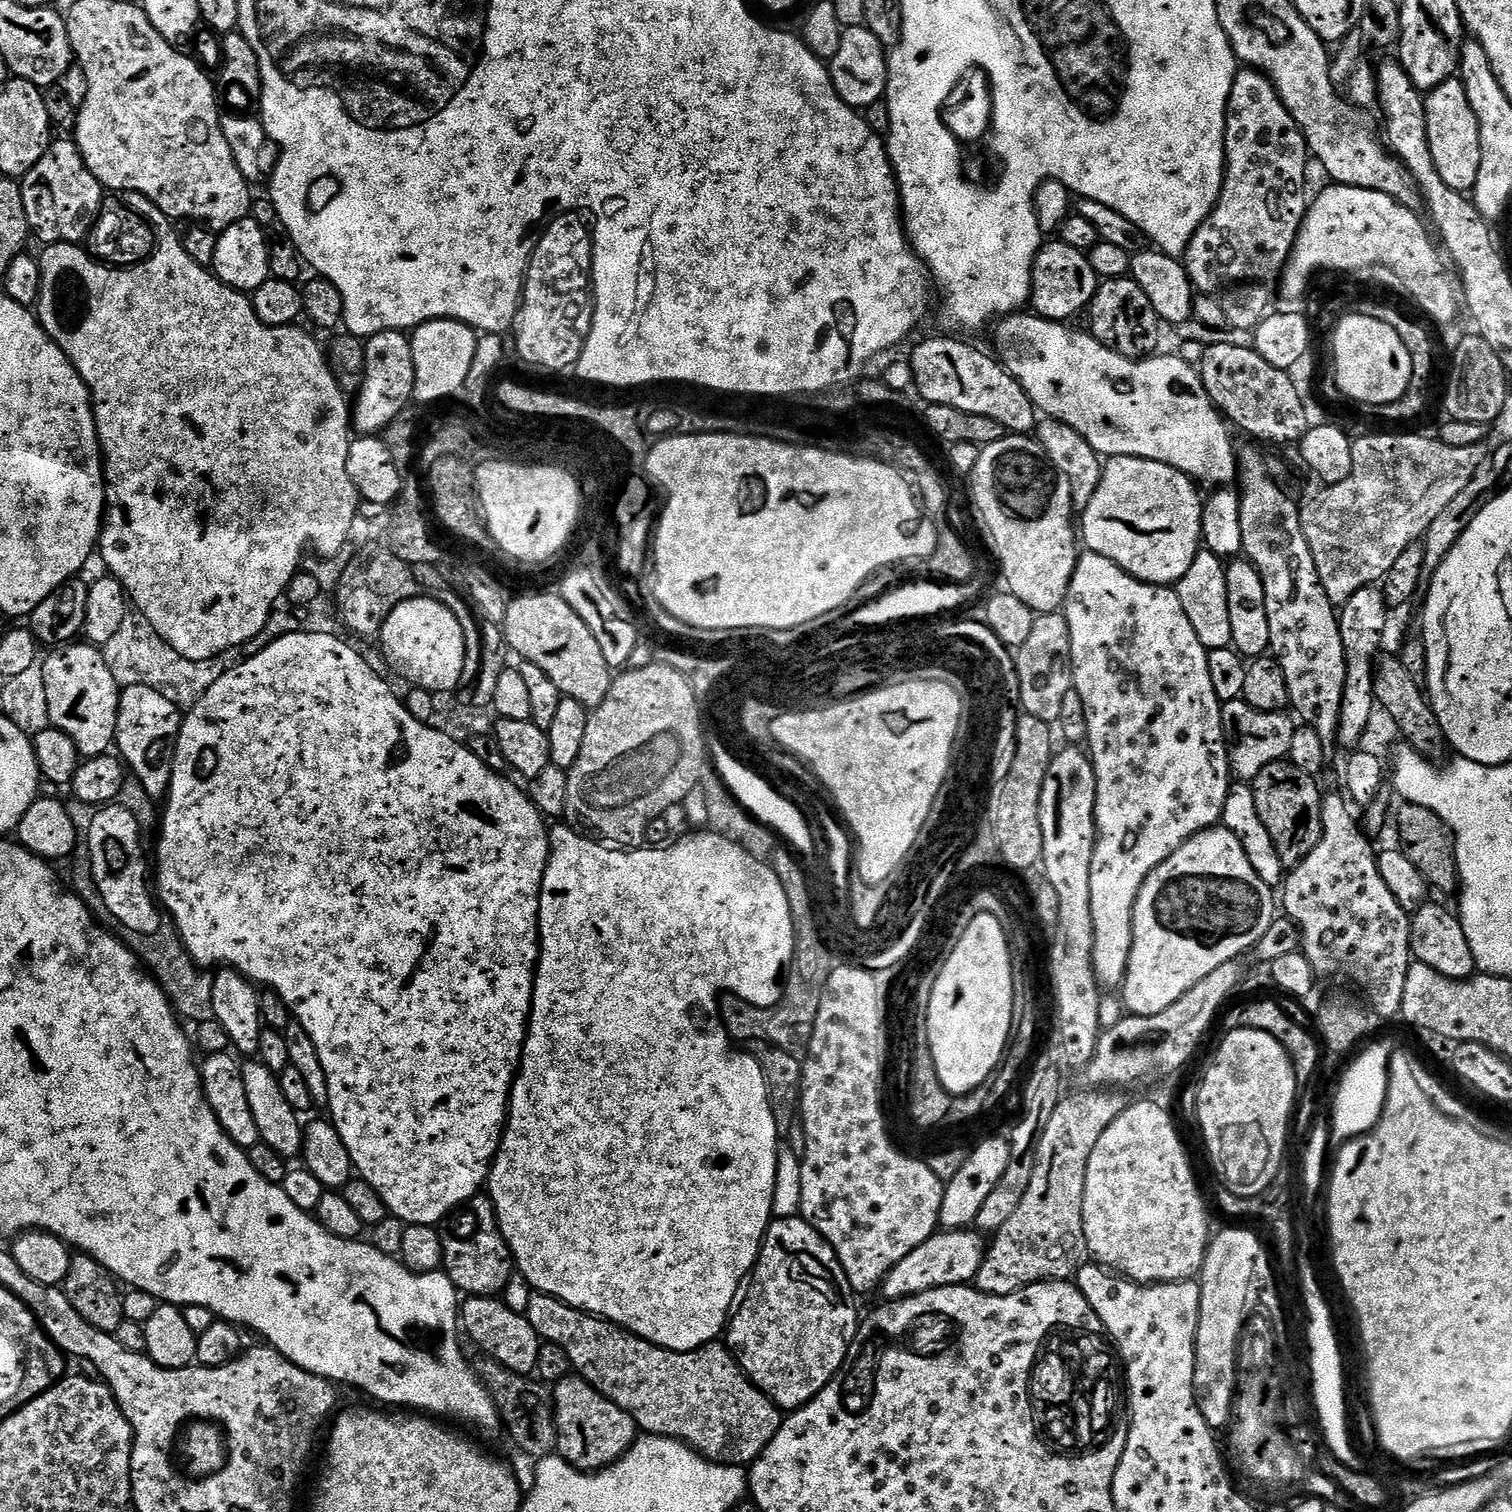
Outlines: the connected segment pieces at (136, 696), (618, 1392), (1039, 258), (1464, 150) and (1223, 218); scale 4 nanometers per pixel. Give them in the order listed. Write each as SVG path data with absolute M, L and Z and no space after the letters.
M130 686L120 693L115 747L127 771L156 802L167 797L176 735L180 733L184 718L181 705L170 702L170 698L162 698L162 694L158 694L158 690L150 690L150 686Z
M545 1292L532 1294L526 1315L541 1341L560 1344L569 1362L576 1367L573 1368L575 1375L593 1384L603 1396L610 1398L610 1402L630 1414L641 1433L681 1440L714 1464L737 1466L751 1465L762 1454L762 1450L766 1450L774 1434L778 1434L782 1423L781 1409L752 1385L723 1343L713 1342L693 1352L675 1352L651 1344L641 1336L621 1328L619 1324L611 1324L609 1320L571 1308L569 1304L563 1304Z
M1063 242L1056 244L1045 243L1036 255L1032 267L1032 298L1030 308L1035 315L1044 320L1068 322L1071 316L1076 316L1080 311L1091 305L1098 277L1094 274L1094 266L1090 266L1087 255L1074 246Z
M1459 78L1442 82L1442 86L1425 95L1424 105L1430 154L1434 154L1434 166L1442 174L1442 182L1450 190L1471 193L1478 182L1478 166L1482 166L1482 138L1478 134L1478 118L1474 118L1470 98L1466 98L1466 86Z
M1247 66L1241 67L1239 71L1236 73L1236 77L1234 78L1234 86L1230 90L1230 98L1228 99L1228 113L1226 114L1226 134L1224 135L1224 185L1222 186L1222 190L1220 191L1220 197L1216 199L1216 204L1212 208L1212 213L1203 220L1200 224L1200 229L1194 234L1194 238L1188 244L1188 251L1186 253L1186 267L1188 269L1188 276L1192 280L1193 289L1197 293L1200 294L1220 294L1225 290L1231 289L1233 286L1241 286L1246 285L1249 282L1269 282L1268 280L1275 281L1277 277L1281 275L1284 271L1284 264L1288 261L1288 256L1292 253L1292 247L1294 246L1294 242L1296 241L1296 235L1300 233L1300 227L1302 226L1302 222L1304 221L1304 215L1308 213L1308 206L1310 203L1310 196L1307 196L1304 193L1304 183L1308 180L1308 160L1310 164L1310 153L1308 150L1308 143L1304 141L1304 135L1302 134L1302 130L1296 123L1294 122L1294 118L1290 114L1290 110L1286 110L1286 106L1282 102L1282 98L1278 94L1278 90L1274 85L1272 85L1272 80L1269 76L1264 75L1263 72L1257 72L1255 68L1249 68Z

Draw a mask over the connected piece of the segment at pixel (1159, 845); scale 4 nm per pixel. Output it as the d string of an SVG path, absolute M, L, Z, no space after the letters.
M1085 551L1077 559L1074 578L1068 587L1068 597L1064 599L1062 609L1066 622L1070 622L1070 646L1072 647L1072 682L1074 690L1082 698L1086 706L1086 722L1088 723L1088 739L1086 751L1092 757L1094 774L1096 775L1096 845L1094 858L1090 862L1090 910L1094 914L1094 948L1092 965L1096 971L1096 979L1105 989L1119 989L1124 983L1124 975L1130 962L1132 949L1132 915L1138 894L1146 882L1146 878L1161 864L1174 854L1194 834L1215 828L1224 819L1224 807L1230 781L1233 779L1232 768L1228 764L1228 743L1224 737L1222 722L1222 701L1214 694L1214 685L1210 683L1209 649L1198 642L1198 634L1194 634L1194 626L1190 626L1190 618L1186 618L1186 610L1182 610L1182 602L1178 598L1175 587L1162 584L1147 584L1122 570L1110 558L1102 558L1102 554Z

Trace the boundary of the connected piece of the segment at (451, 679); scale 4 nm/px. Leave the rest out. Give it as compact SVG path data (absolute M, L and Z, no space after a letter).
M421 594L402 602L385 615L378 635L379 647L389 666L405 676L413 686L425 688L431 693L455 693L461 687L460 679L467 654L463 626L457 613L451 612L440 601L442 599L427 598L427 595Z

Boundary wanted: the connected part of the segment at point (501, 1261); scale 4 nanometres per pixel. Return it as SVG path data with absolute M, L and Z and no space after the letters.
M477 1194L470 1201L472 1220L476 1229L469 1236L455 1236L445 1231L443 1271L454 1282L461 1293L468 1296L495 1296L507 1286L514 1276L514 1261L504 1235L500 1233L500 1224L496 1221L496 1211L492 1205L492 1197L487 1194Z

